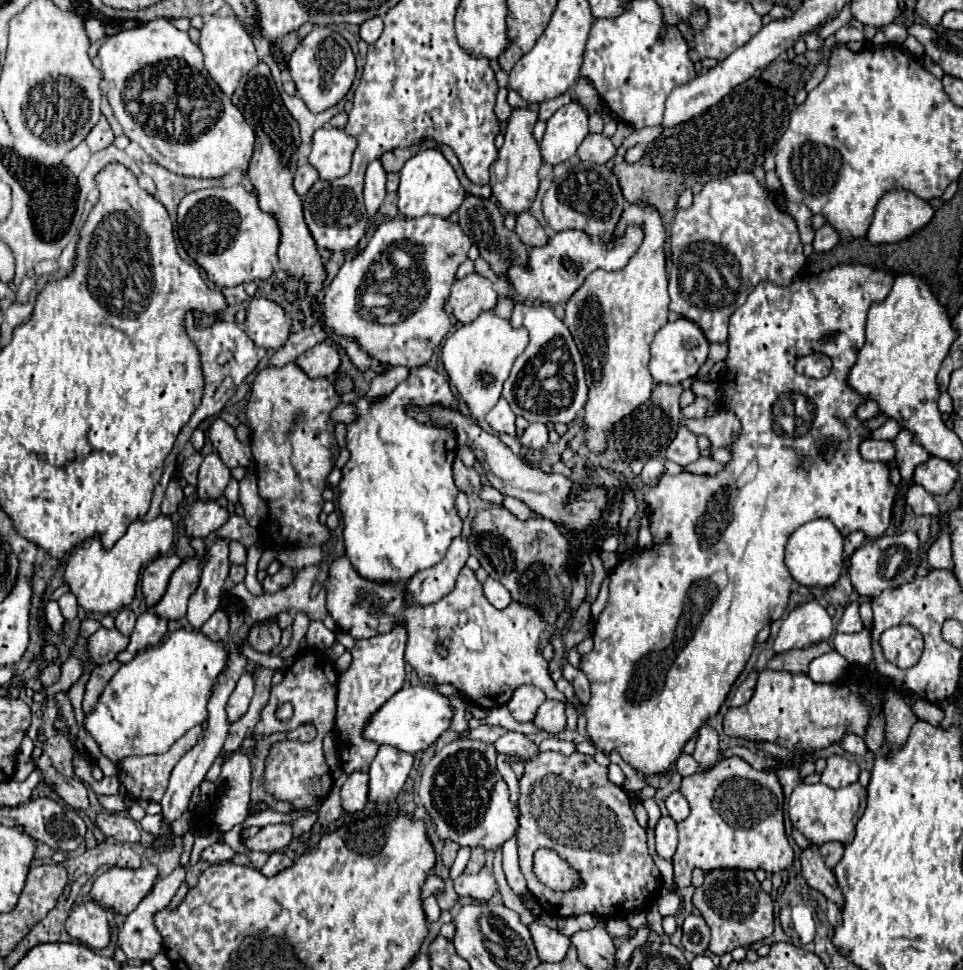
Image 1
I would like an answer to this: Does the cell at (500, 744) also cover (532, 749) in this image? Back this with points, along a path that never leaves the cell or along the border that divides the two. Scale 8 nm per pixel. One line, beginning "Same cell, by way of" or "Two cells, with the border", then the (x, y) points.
Same cell, by way of (516, 746)

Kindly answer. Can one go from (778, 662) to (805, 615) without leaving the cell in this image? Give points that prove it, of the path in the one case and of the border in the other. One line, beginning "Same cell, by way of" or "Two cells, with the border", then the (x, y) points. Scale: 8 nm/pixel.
Two cells, with the border (773, 656), (785, 654), (790, 650), (801, 650), (802, 648), (807, 648), (808, 646), (811, 646), (812, 644), (817, 644), (818, 642), (828, 641)

